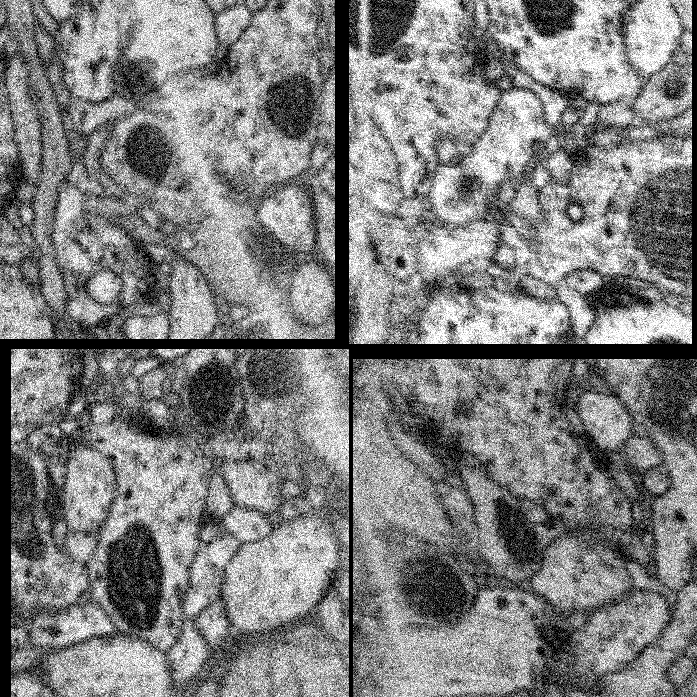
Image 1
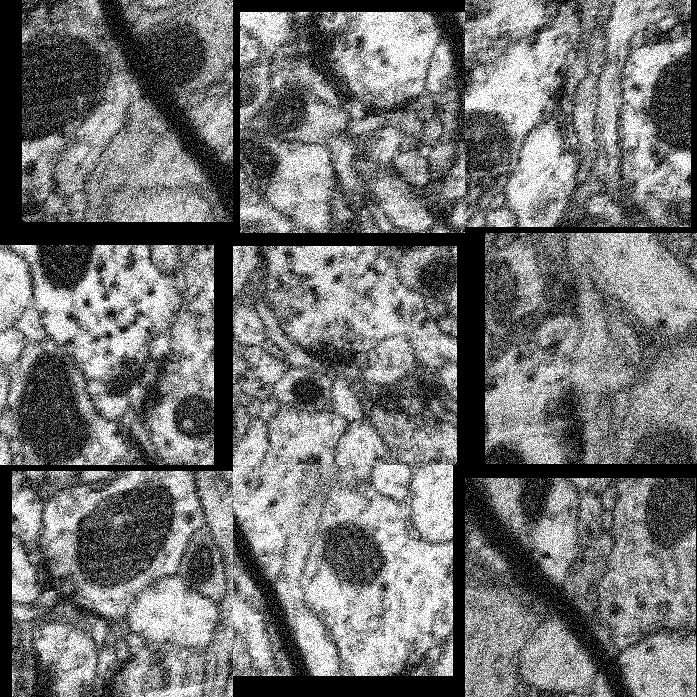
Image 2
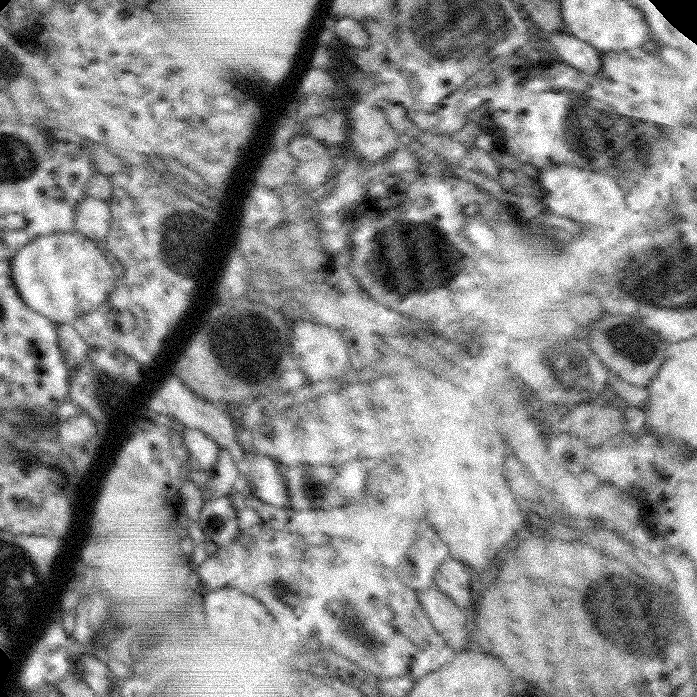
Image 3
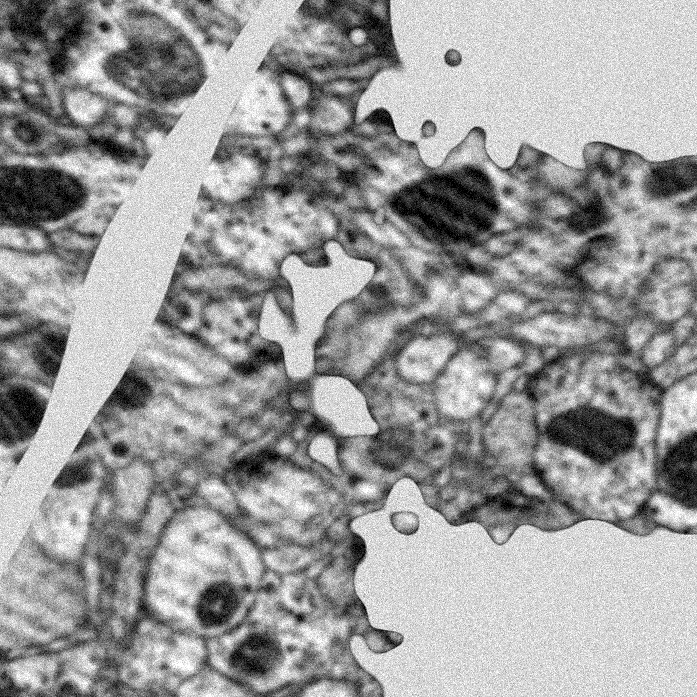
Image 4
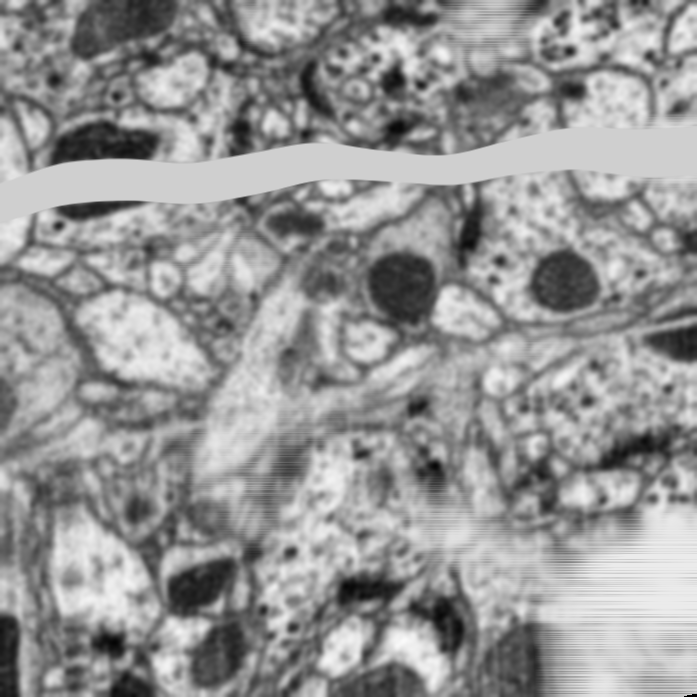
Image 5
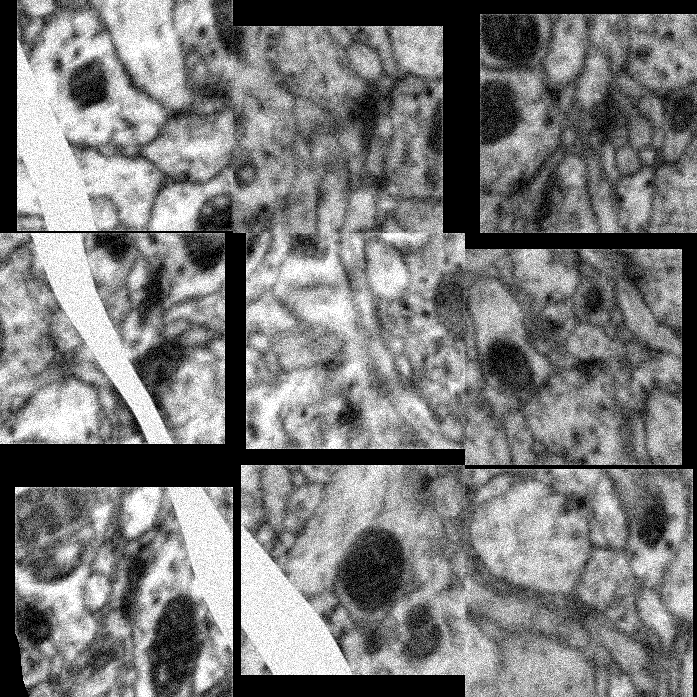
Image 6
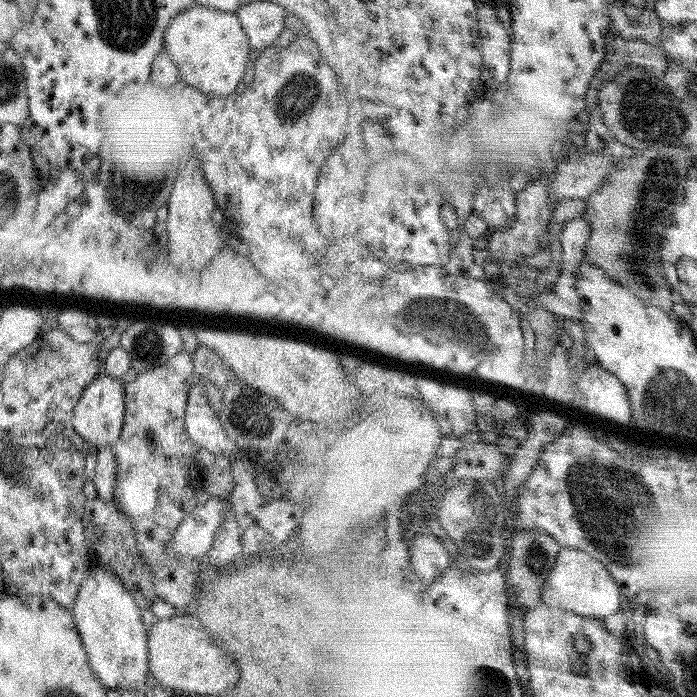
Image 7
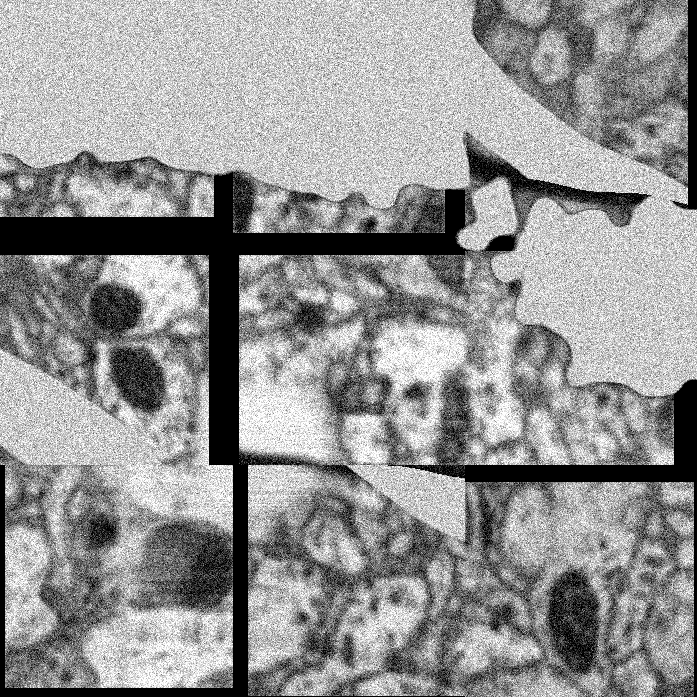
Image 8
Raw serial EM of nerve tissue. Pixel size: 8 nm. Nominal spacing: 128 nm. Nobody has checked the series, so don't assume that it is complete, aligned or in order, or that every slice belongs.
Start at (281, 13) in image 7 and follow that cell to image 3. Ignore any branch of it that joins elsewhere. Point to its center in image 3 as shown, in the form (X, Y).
(93, 216)

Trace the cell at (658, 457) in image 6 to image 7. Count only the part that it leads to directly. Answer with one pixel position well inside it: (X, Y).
(99, 416)

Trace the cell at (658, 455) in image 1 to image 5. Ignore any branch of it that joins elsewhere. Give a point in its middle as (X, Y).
(310, 693)

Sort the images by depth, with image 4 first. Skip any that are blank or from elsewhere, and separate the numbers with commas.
4, 6, 8, 1, 5, 3, 2, 7

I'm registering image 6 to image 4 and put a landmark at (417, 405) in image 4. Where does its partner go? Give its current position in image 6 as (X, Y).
(431, 272)

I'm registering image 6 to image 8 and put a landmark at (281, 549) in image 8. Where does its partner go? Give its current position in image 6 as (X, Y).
(305, 585)

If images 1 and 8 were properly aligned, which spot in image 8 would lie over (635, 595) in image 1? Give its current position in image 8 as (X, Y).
(411, 567)

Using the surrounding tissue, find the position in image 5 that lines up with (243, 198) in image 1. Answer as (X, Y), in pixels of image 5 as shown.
(457, 254)

